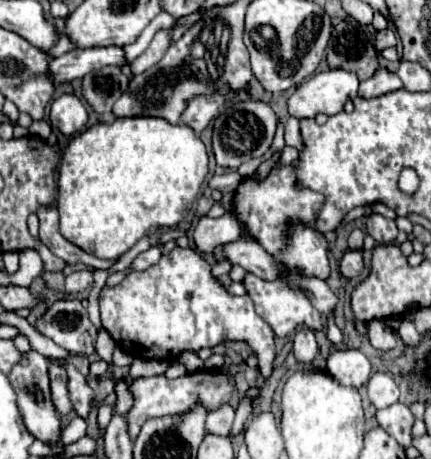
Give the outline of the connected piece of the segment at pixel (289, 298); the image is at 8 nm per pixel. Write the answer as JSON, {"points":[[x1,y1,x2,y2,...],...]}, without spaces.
{"points":[[246,274,242,284,246,286,246,292,254,302,256,312,272,326,276,336,282,336,282,338,290,336,298,326,306,326,312,330,324,328,324,324,320,320,320,312,314,306,310,306,310,300,302,292,288,288,286,278,280,278,278,282,266,282,262,278,256,278,254,274]]}

